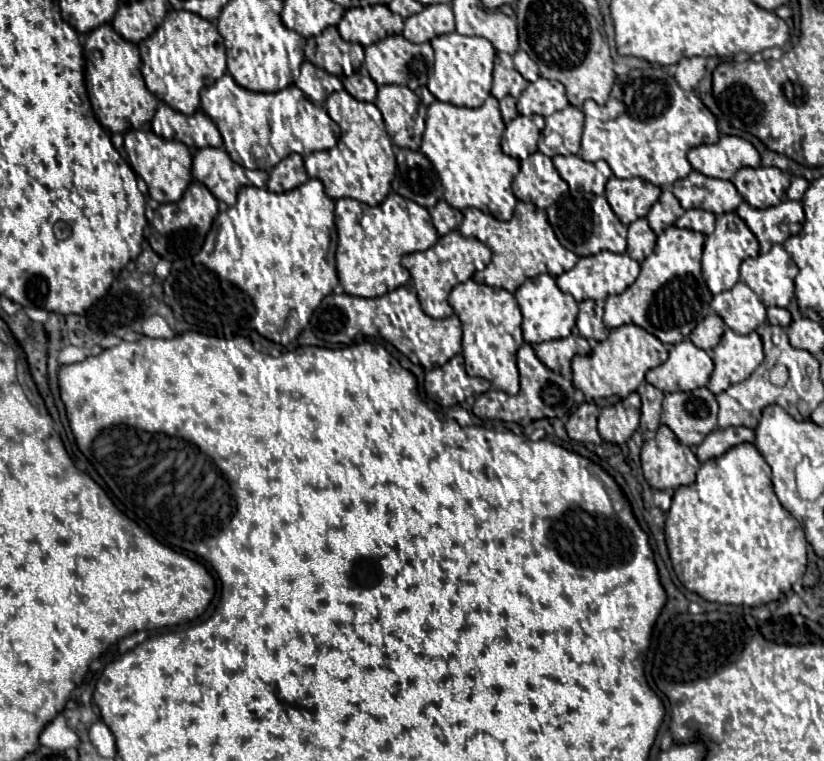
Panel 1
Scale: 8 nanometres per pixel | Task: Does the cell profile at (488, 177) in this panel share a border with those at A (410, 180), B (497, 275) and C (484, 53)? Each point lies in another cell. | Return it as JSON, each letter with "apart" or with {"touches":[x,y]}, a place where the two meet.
{"A":{"touches":[435,171]},"B":{"touches":[491,213]},"C":{"touches":[462,106]}}

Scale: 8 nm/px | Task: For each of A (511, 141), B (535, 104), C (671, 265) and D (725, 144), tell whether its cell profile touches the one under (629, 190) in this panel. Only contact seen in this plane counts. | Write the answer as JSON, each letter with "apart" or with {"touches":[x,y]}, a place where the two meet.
{"A":"apart","B":"apart","C":"apart","D":"apart"}

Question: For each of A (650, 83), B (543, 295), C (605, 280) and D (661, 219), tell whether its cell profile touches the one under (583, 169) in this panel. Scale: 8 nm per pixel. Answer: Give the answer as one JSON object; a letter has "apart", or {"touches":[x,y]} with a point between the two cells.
{"A":{"touches":[597,161]},"B":"apart","C":"apart","D":"apart"}

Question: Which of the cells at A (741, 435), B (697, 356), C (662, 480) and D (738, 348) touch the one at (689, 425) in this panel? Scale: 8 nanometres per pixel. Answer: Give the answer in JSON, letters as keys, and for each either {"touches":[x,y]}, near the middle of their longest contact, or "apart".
{"A":{"touches":[705,436]},"B":{"touches":[685,391]},"C":{"touches":[677,436]},"D":{"touches":[710,391]}}

